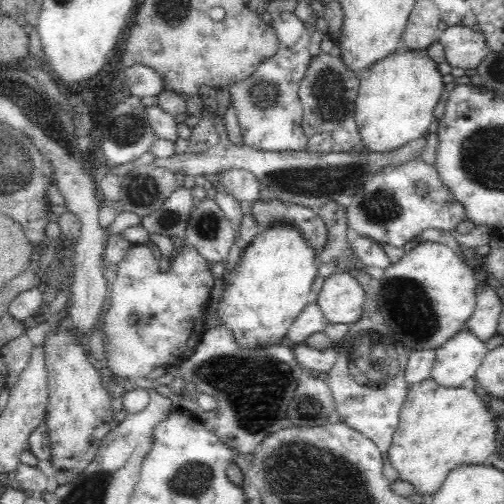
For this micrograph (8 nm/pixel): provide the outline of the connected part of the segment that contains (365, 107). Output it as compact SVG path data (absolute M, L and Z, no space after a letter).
M420 53L392 54L359 76L354 121L365 152L392 153L423 136L435 120L434 107L445 84L432 60Z

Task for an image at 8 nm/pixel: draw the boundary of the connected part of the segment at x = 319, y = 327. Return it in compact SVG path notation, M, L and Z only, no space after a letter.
M309 304L302 310L302 314L296 318L296 322L287 335L287 342L291 345L308 343L314 334L325 332L328 324L329 322L317 305Z

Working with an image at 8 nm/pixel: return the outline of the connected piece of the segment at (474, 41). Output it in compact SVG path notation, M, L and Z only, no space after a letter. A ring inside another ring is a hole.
M448 25L437 37L446 61L454 69L474 72L491 52L482 33L467 26Z

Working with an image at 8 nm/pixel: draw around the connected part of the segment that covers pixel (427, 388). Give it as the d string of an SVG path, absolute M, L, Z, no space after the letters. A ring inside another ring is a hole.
M431 378L423 380L408 389L399 412L399 423L389 446L389 462L398 480L412 485L413 494L433 496L444 479L460 466L480 466L488 463L496 446L497 427L492 412L483 405L476 391L468 385L454 390L443 389Z

